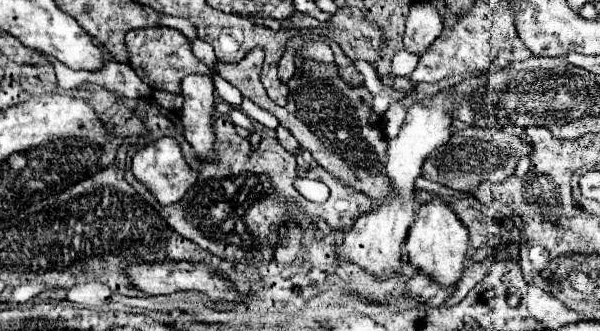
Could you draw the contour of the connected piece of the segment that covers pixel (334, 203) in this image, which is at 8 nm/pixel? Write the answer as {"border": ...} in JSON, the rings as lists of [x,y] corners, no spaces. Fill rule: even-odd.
{"border":[[[315,166],[307,174],[307,178],[325,182],[331,190],[327,206],[323,206],[323,210],[327,210],[327,224],[331,228],[353,226],[355,218],[359,214],[363,214],[365,210],[369,210],[369,206],[371,206],[371,200],[365,194],[361,194],[361,192],[349,188],[347,184],[339,182],[339,178],[335,178],[333,174],[327,174],[327,170],[323,170],[321,166]]]}

